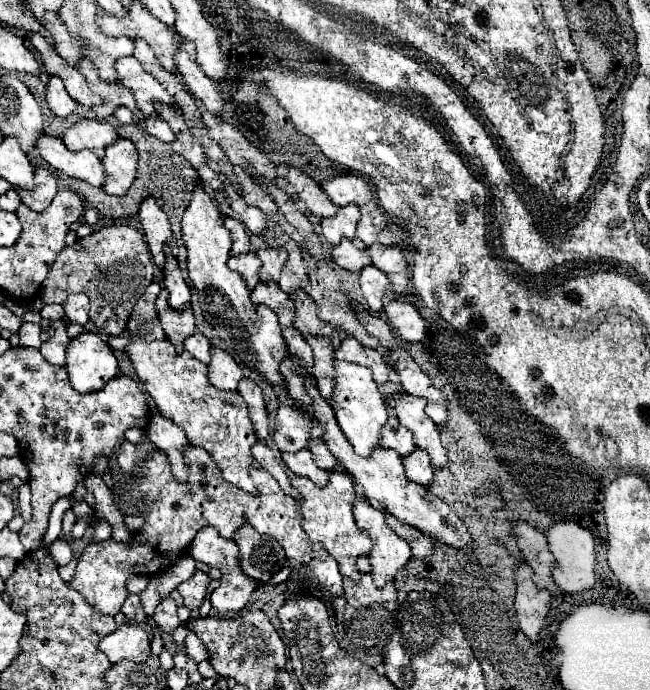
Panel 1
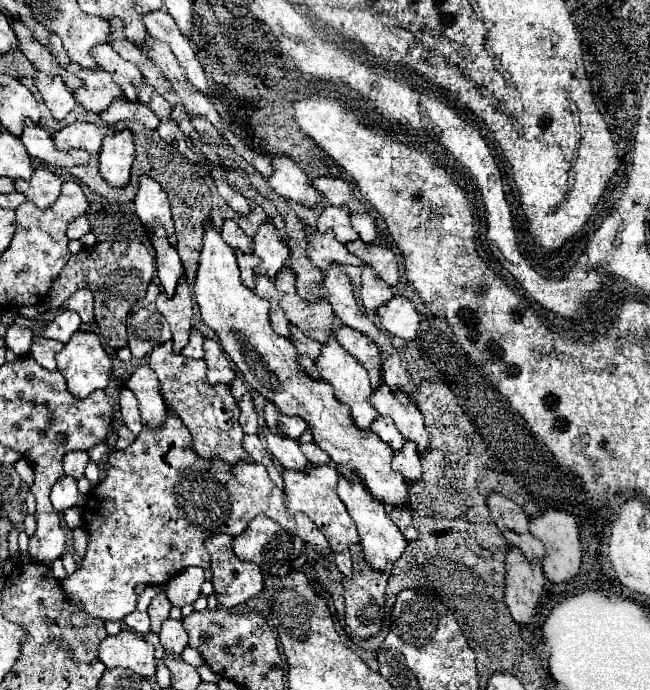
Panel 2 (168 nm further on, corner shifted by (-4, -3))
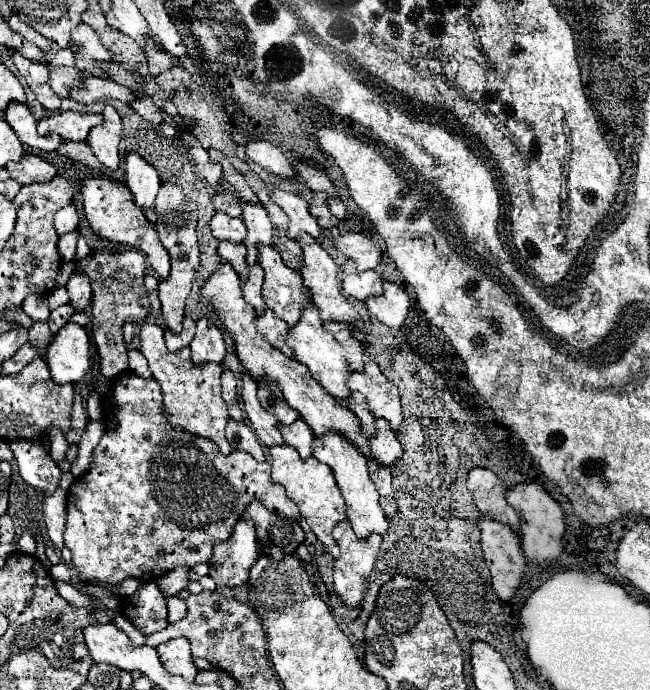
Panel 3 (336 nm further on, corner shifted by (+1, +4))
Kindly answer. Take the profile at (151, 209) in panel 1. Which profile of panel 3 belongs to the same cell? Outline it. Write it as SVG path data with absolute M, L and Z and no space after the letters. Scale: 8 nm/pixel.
M127 152L125 154L125 182L133 194L135 204L141 206L147 218L151 218L153 202L161 184L161 178L155 172L155 168L149 162L145 162L137 152Z

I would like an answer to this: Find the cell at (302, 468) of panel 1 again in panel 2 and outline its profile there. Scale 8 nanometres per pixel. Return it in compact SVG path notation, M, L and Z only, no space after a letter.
M266 431L266 443L268 443L270 453L282 463L284 469L294 469L294 471L306 471L308 469L310 463L302 455L302 451L298 447L298 441Z

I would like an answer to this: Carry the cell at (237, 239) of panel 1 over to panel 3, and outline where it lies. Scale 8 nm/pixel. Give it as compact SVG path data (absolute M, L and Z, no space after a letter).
M217 212L211 222L209 222L211 234L217 240L229 240L229 242L243 242L243 238L247 236L245 224L241 218L231 218L223 212Z

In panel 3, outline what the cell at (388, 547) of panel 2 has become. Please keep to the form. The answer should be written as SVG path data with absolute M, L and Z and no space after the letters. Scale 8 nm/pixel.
M329 432L329 436L317 436L313 440L313 456L319 462L331 466L331 470L335 474L335 480L341 488L341 494L345 498L347 520L351 522L355 534L359 538L367 538L371 532L385 534L389 524L387 524L383 508L379 506L379 492L377 492L375 484L369 478L369 466L367 466L365 456L361 456L357 452L357 448L353 448L353 444L349 444L345 440L345 436L337 436L337 432Z

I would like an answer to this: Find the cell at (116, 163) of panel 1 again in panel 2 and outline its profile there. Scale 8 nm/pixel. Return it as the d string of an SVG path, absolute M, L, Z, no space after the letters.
M130 131L108 135L100 151L100 177L110 187L126 187L134 163L134 141Z

